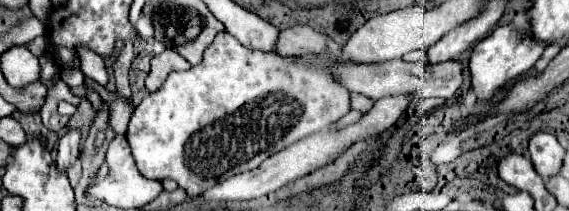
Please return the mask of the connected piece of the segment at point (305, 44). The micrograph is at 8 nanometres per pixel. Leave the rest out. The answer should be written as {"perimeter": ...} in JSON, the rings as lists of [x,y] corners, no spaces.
{"perimeter":[[[293,26],[279,34],[279,52],[283,56],[301,56],[311,52],[325,52],[331,38],[315,32],[309,26]]]}

